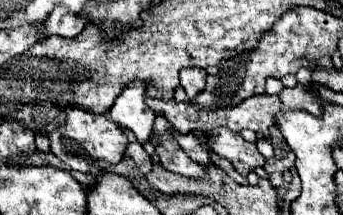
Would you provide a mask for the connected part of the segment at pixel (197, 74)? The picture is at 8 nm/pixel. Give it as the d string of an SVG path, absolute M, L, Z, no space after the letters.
M182 69L180 71L180 85L184 87L188 99L194 99L194 95L202 93L202 87L206 85L206 71L204 69Z

